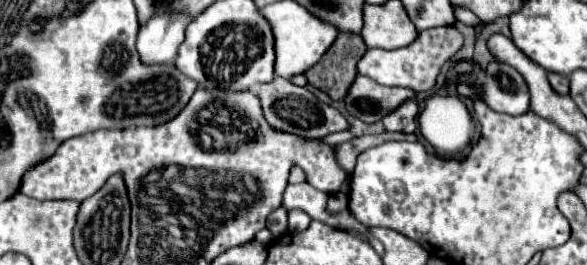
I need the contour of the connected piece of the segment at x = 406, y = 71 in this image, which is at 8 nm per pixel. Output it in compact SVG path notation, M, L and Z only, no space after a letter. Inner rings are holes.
M453 26L431 28L431 30L423 30L411 46L397 48L397 50L383 50L383 48L367 50L365 56L359 60L357 68L359 68L359 74L369 76L383 86L403 86L403 88L411 88L415 92L425 92L435 86L441 66L461 46L463 46L463 34L459 30L455 30ZM393 82L401 82L401 84L393 84Z

